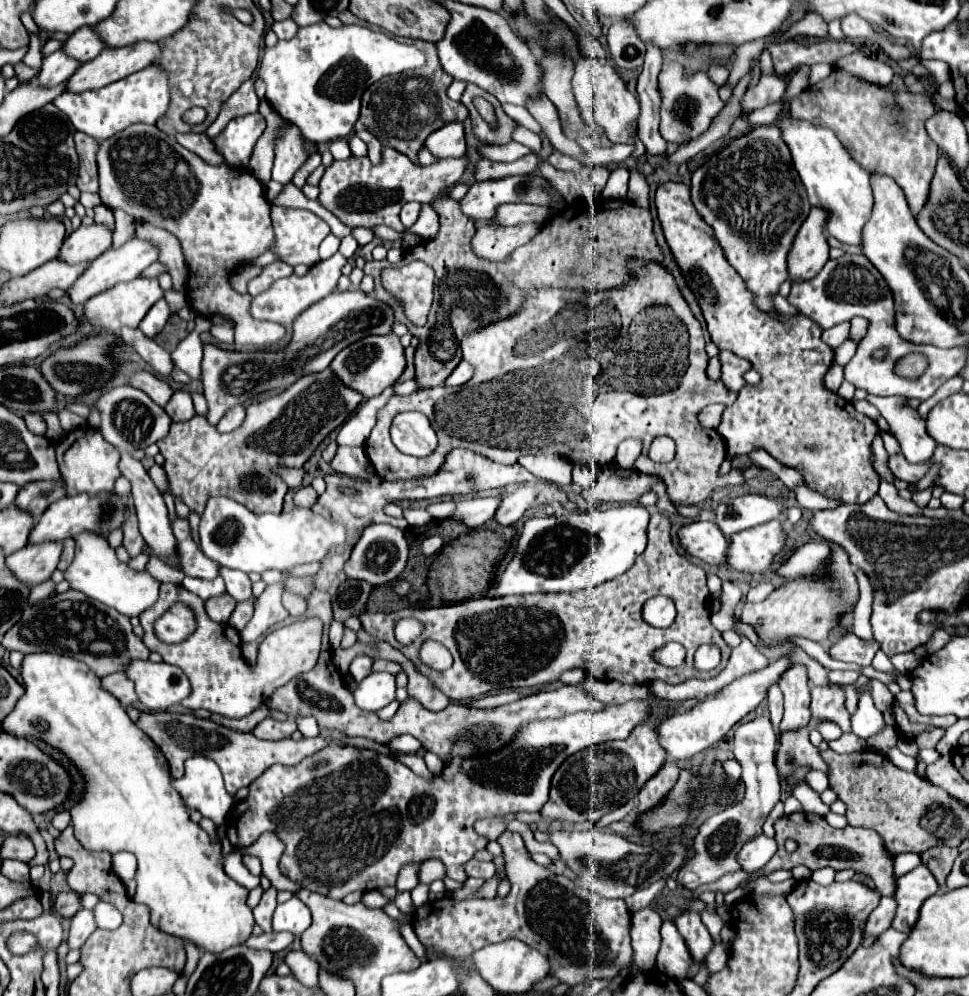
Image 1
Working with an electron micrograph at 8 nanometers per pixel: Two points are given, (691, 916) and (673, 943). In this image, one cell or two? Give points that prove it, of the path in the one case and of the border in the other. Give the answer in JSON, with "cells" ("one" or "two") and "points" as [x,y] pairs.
{"cells":"two","points":[[674,920],[680,935],[684,938],[693,962]]}

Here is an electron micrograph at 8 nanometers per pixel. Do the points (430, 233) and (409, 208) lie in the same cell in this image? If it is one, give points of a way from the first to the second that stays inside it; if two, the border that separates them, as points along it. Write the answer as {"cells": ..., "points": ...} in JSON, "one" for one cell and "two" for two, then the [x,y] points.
{"cells":"two","points":[[408,232],[417,223],[421,211],[421,204]]}

